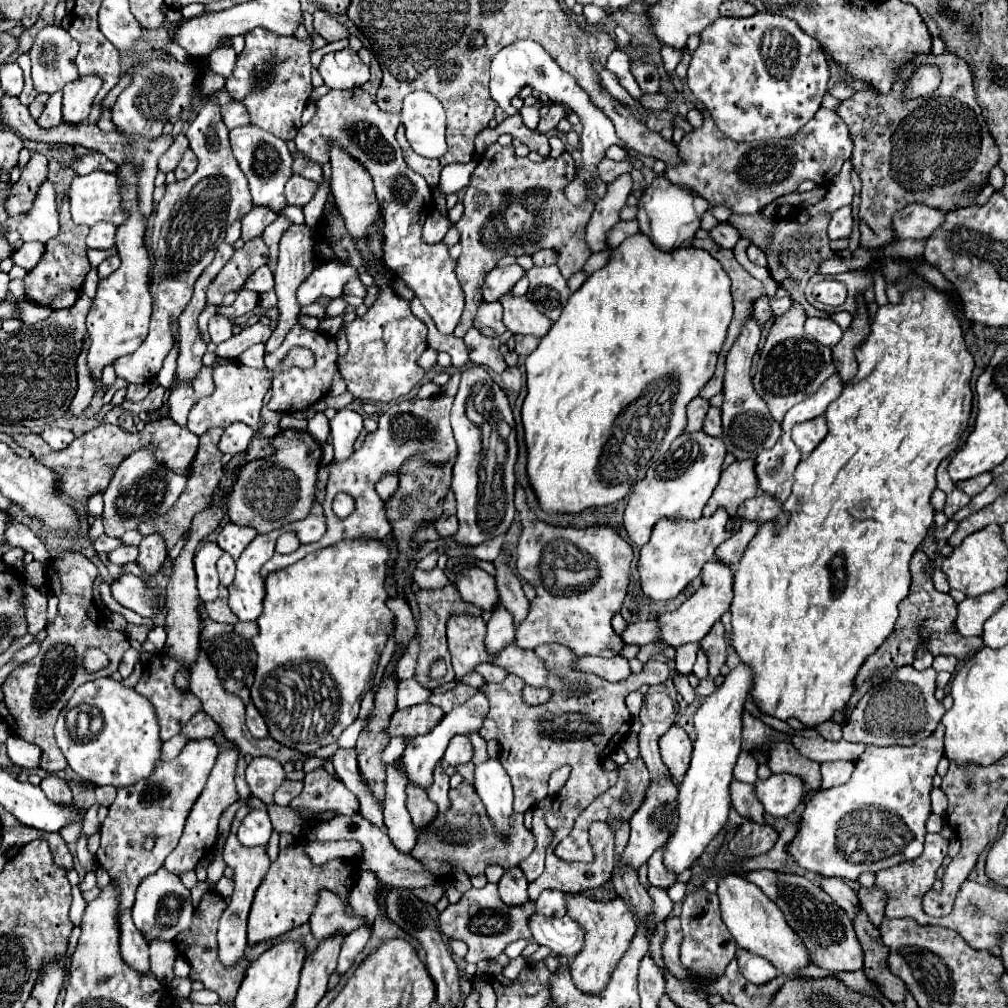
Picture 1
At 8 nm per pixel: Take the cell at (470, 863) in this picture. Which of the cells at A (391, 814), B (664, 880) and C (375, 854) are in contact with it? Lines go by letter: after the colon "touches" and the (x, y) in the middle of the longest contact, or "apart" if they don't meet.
A: touches (416, 842)
B: apart
C: touches (426, 866)

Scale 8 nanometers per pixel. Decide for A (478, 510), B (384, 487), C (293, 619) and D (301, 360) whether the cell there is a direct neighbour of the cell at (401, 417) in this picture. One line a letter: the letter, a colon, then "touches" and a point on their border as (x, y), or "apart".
A: touches (456, 444)
B: touches (378, 481)
C: touches (318, 549)
D: apart

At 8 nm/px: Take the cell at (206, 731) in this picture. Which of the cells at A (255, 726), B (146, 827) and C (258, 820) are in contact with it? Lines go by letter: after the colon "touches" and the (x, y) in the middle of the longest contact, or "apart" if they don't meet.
A: apart
B: touches (200, 738)
C: apart

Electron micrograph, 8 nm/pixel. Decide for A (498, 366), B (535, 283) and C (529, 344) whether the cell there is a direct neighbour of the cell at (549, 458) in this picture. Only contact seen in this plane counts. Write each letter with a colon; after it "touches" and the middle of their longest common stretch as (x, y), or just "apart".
A: apart
B: touches (562, 309)
C: touches (535, 348)

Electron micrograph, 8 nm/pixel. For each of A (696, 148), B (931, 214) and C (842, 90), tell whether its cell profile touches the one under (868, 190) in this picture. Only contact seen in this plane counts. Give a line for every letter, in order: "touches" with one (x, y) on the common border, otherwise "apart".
A: touches (848, 132)
B: touches (903, 208)
C: touches (849, 98)

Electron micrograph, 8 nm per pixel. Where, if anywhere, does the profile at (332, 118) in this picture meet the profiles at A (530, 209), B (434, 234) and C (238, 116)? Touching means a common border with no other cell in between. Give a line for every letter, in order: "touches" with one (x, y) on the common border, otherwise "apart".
A: touches (463, 295)
B: touches (422, 229)
C: apart

